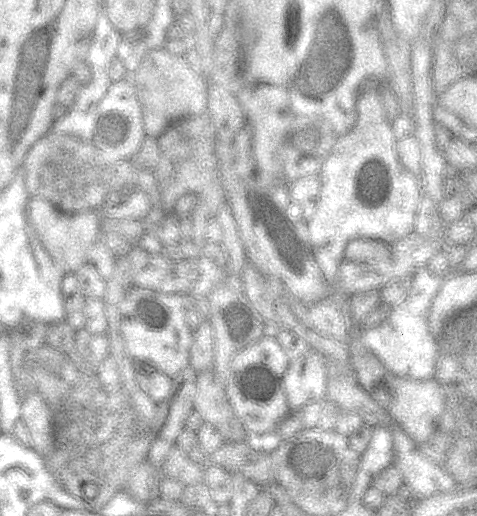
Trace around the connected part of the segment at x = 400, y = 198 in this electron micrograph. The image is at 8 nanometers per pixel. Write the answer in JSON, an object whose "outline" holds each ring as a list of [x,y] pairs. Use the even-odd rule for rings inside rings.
{"outline":[[[378,90],[359,96],[355,126],[338,138],[319,172],[318,206],[308,221],[315,260],[330,285],[336,281],[350,241],[375,239],[392,244],[413,232],[422,197],[421,177],[408,172],[399,160]]]}

